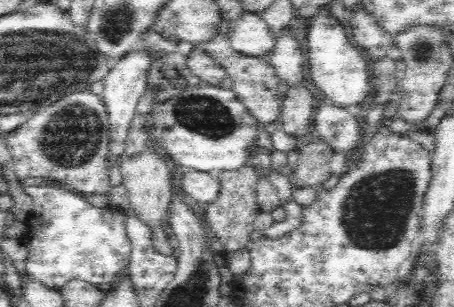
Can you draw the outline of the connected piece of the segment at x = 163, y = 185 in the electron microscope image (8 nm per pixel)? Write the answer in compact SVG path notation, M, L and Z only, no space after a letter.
M150 147L144 148L136 156L123 158L121 162L122 186L125 186L130 201L129 212L134 212L151 231L154 228L162 230L162 222L168 221L168 208L172 200L170 186L170 169L165 159Z

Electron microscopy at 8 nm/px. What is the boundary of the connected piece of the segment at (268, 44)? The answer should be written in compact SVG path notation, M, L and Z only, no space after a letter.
M244 11L228 23L227 36L236 52L252 57L265 57L272 52L275 38L261 14Z

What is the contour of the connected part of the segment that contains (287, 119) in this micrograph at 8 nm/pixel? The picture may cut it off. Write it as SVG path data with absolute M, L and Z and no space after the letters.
M304 81L296 88L290 88L282 98L280 110L280 128L294 138L302 138L310 132L310 124L314 121L314 98L308 92Z

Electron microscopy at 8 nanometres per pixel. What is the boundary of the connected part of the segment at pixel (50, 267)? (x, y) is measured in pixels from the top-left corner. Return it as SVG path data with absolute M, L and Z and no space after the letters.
M52 182L25 183L25 191L33 200L33 211L29 218L30 227L24 233L28 245L27 274L41 282L48 289L58 289L73 278L84 280L93 285L111 283L122 273L128 272L132 245L130 244L125 222L128 211L115 207L99 208L91 205L76 193L56 187Z

